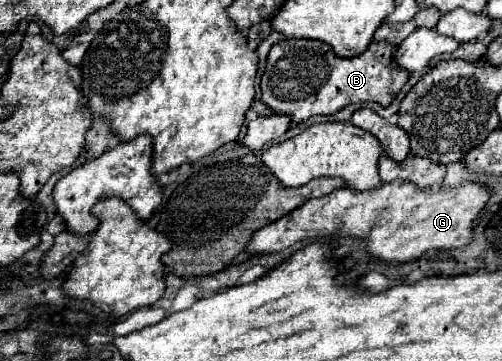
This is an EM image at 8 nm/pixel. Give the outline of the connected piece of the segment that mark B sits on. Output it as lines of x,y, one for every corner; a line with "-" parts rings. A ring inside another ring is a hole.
284,39
272,45
268,53
268,71
260,83
262,103
274,113
288,115
294,123
302,123
314,115
332,115
350,103
390,105
410,77
408,71
396,67
394,53
394,45
372,41
362,55
344,59
318,39
-
388,69
396,71
388,73

